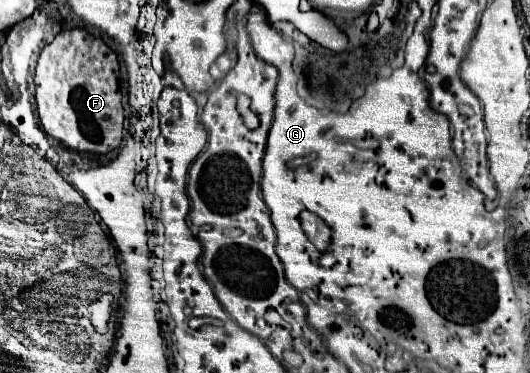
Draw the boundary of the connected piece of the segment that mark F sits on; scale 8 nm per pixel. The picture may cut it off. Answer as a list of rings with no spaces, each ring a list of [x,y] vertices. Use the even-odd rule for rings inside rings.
[[[85,29],[61,31],[49,45],[43,47],[35,71],[35,99],[41,125],[47,135],[59,139],[73,151],[109,153],[122,142],[123,107],[119,88],[119,61],[101,39],[89,35]]]

